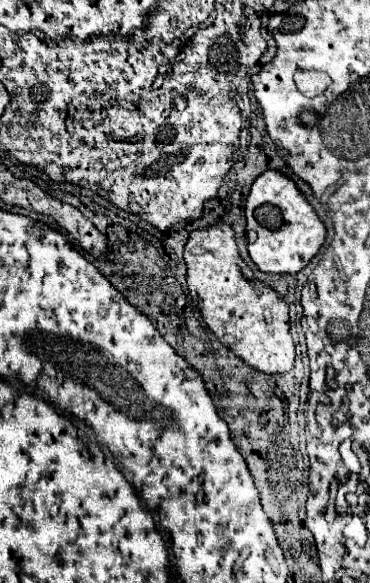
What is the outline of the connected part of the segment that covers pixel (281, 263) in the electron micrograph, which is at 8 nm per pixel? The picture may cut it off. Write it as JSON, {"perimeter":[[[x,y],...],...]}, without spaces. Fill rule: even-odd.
{"perimeter":[[[266,170],[262,172],[246,198],[246,230],[254,230],[258,234],[258,240],[248,244],[248,254],[254,260],[254,264],[268,274],[296,274],[300,272],[310,258],[320,250],[320,246],[326,240],[326,226],[314,212],[314,208],[308,204],[306,196],[300,192],[296,182],[282,174],[280,170]],[[262,204],[274,204],[282,210],[284,222],[278,230],[268,230],[254,218],[254,210]]]}

